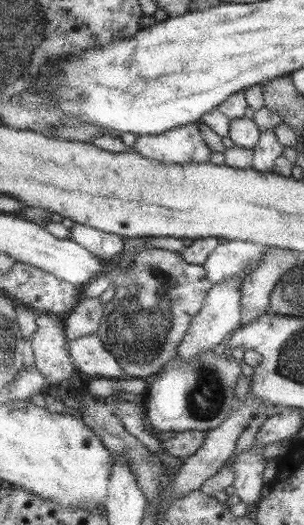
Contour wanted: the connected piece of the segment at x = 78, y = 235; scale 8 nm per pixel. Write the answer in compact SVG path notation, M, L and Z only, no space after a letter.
M76 223L70 229L69 238L108 261L118 261L125 250L125 238L120 234L111 234L89 225Z

